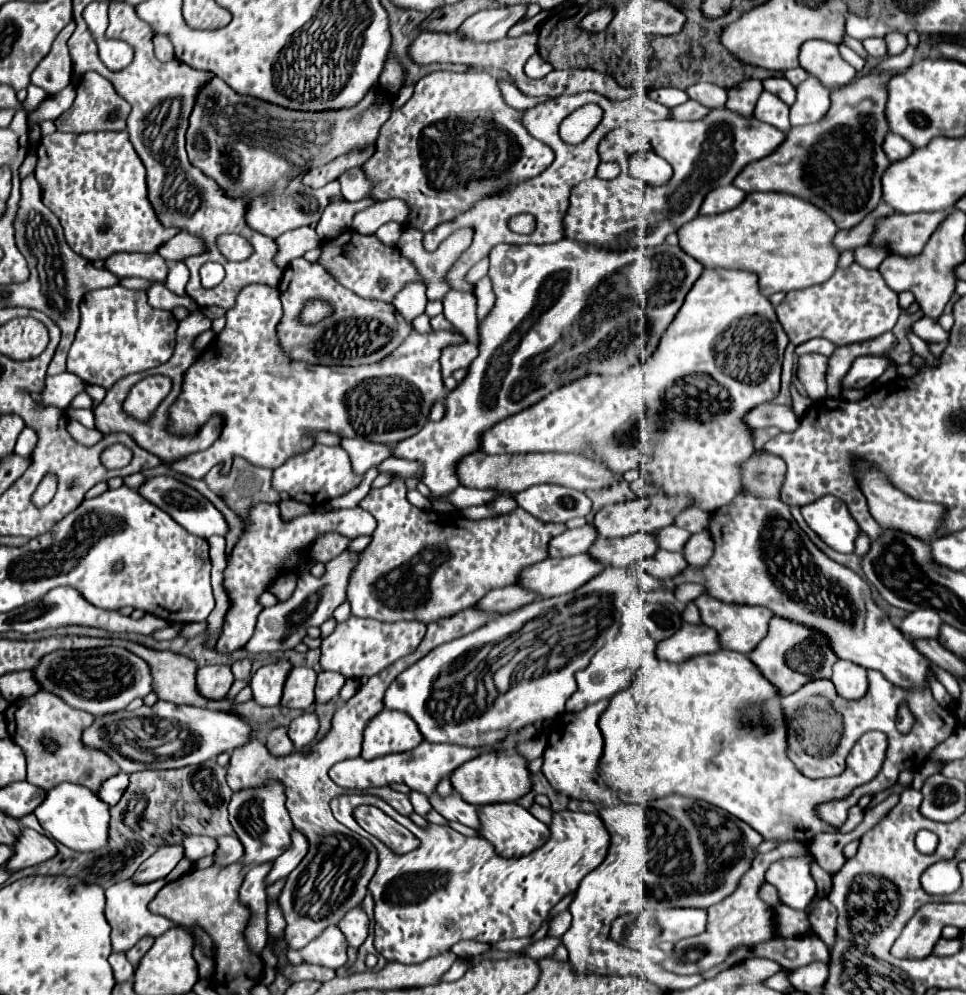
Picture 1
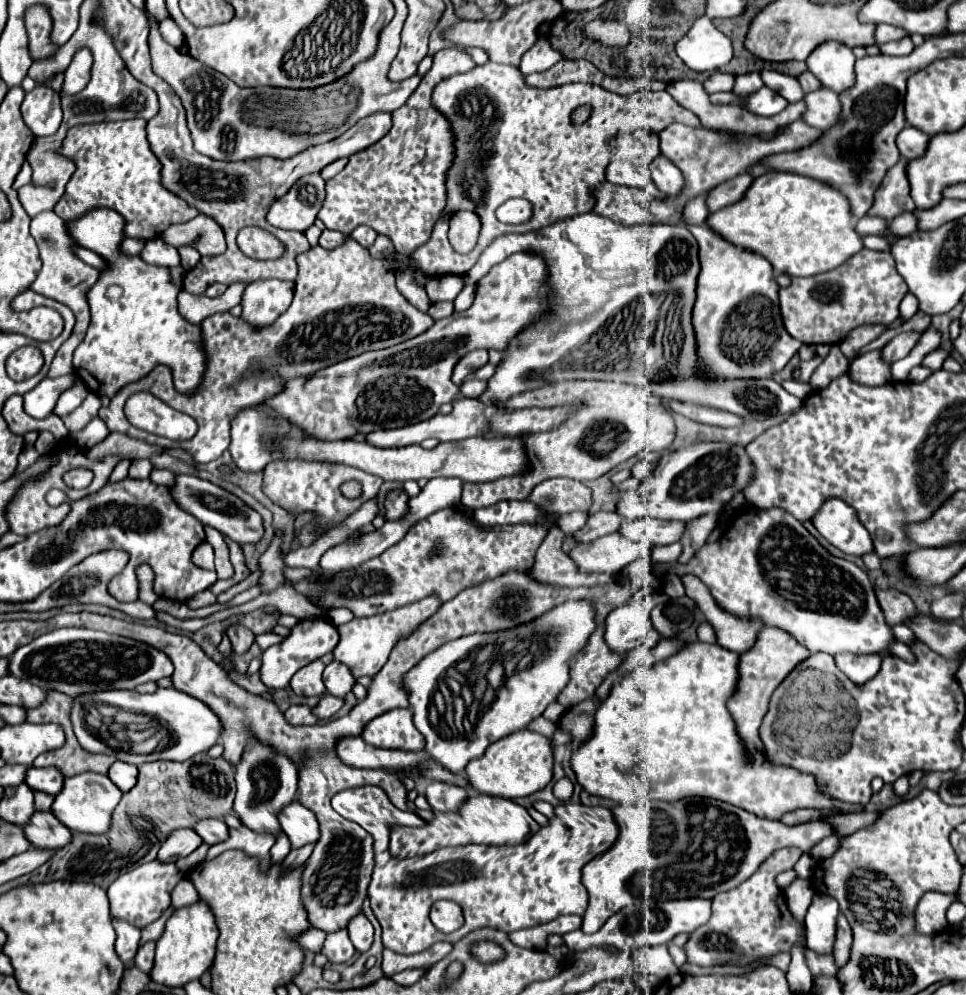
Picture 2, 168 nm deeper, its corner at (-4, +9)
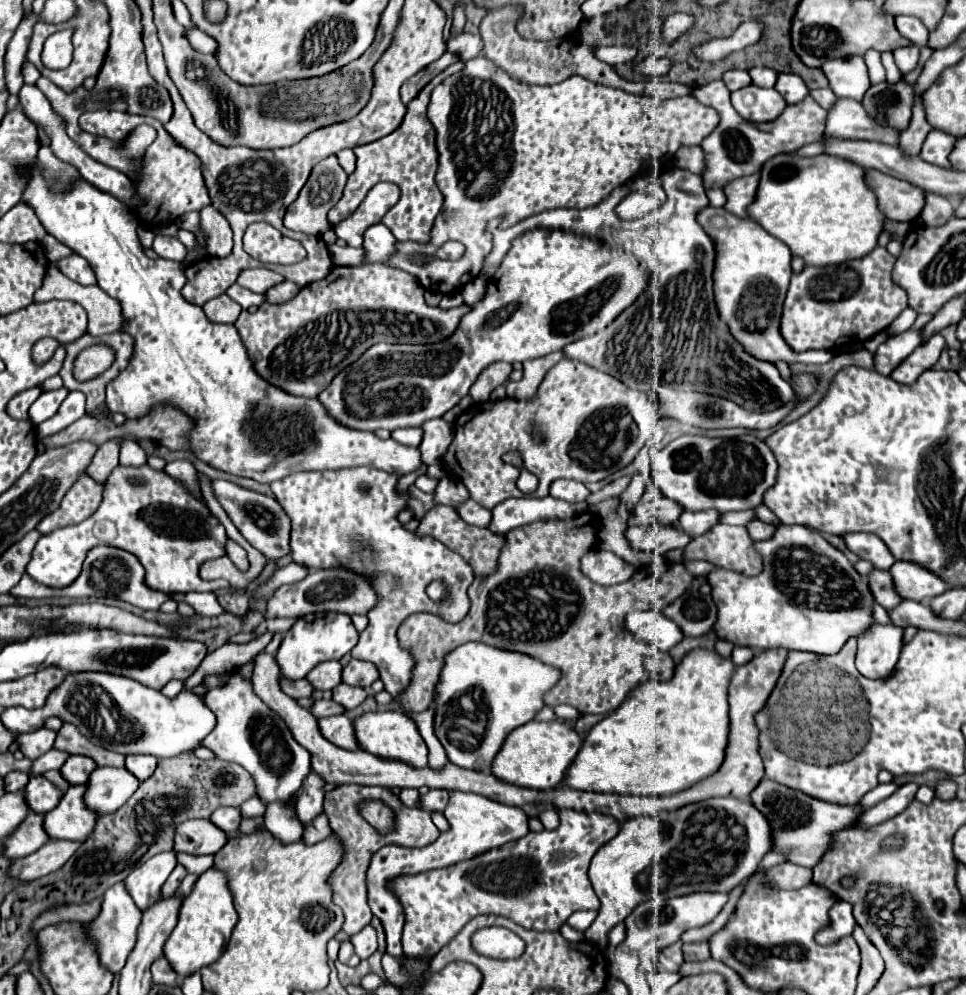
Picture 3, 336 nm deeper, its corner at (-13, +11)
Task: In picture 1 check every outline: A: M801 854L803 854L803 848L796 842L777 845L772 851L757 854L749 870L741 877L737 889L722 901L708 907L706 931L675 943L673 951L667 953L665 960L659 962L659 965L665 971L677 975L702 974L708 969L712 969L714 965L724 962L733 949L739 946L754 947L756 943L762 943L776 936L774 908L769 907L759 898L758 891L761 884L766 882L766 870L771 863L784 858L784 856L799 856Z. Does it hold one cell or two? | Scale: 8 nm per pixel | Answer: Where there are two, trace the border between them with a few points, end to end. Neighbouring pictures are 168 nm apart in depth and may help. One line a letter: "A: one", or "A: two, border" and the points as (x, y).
A: one

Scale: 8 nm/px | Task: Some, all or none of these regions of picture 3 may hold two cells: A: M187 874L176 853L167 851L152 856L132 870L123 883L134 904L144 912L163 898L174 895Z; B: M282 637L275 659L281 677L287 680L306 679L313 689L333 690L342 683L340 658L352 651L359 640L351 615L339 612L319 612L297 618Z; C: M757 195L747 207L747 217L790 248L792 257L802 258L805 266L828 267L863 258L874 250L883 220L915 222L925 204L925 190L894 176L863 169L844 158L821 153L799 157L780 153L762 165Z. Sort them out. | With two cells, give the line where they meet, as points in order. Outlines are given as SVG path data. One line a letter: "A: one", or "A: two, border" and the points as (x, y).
A: two, border (178, 862), (163, 883), (161, 888), (163, 897)
B: two, border (337, 661), (331, 659), (318, 663), (305, 678)
C: two, border (864, 169), (863, 180), (874, 193), (877, 207), (885, 218)

